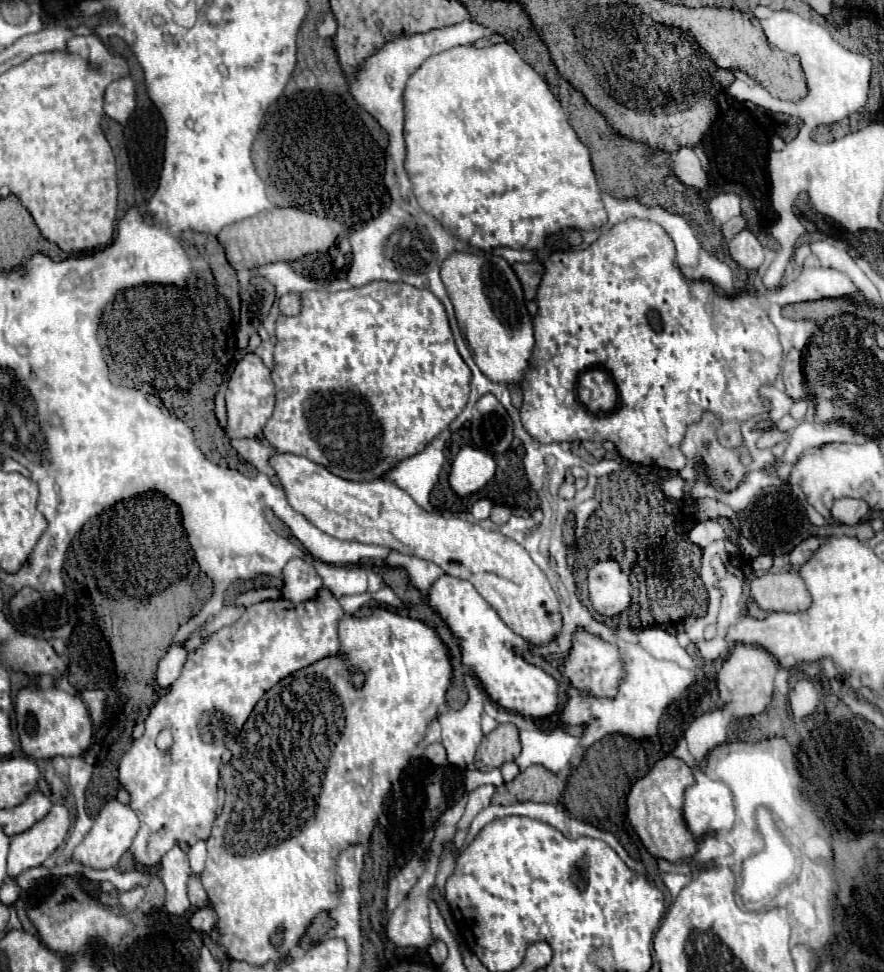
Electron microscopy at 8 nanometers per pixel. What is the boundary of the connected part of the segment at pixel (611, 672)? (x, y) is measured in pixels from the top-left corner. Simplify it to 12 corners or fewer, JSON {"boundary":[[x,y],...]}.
{"boundary":[[585,630],[565,674],[587,694],[617,694],[621,652]]}

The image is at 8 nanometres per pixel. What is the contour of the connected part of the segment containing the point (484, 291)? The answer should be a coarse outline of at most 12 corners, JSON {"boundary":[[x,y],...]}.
{"boundary":[[451,254],[441,278],[475,364],[531,370],[533,318],[501,256]]}

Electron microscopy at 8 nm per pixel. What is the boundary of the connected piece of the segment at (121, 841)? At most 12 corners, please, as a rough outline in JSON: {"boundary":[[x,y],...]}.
{"boundary":[[111,800],[73,860],[105,870],[139,830],[131,806]]}

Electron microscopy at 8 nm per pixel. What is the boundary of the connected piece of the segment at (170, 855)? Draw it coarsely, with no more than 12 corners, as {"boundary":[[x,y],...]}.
{"boundary":[[175,846],[161,858],[159,876],[171,914],[189,910],[187,854]]}

